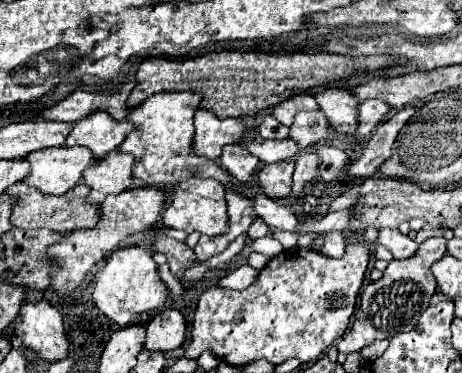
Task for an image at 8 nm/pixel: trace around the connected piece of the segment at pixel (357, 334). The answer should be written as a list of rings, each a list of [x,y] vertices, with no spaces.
[[[428,238],[420,244],[416,256],[406,260],[392,260],[384,270],[384,276],[378,282],[372,282],[364,288],[360,296],[360,310],[354,314],[352,328],[336,342],[342,354],[360,352],[364,346],[374,340],[390,340],[400,332],[408,332],[418,322],[424,308],[430,304],[430,296],[436,292],[436,280],[430,272],[430,266],[446,254],[446,238]]]

